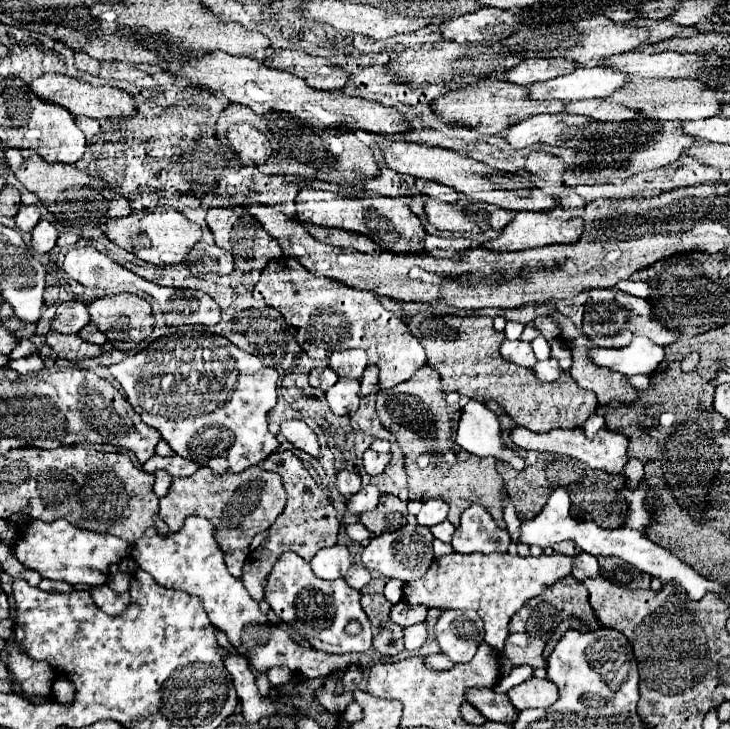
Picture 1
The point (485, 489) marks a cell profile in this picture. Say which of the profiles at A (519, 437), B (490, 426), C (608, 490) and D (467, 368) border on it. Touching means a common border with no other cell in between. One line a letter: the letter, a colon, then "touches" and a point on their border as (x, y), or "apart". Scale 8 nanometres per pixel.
A: apart
B: touches (455, 437)
C: touches (500, 474)
D: touches (439, 375)

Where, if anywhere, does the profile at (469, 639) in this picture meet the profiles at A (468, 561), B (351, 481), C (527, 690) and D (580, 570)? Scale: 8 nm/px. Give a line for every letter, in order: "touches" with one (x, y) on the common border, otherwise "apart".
A: touches (477, 615)
B: apart
C: apart
D: apart

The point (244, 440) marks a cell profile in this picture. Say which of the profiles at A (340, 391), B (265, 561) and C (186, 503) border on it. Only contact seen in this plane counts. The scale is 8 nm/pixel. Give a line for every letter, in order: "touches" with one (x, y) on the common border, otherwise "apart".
A: apart
B: touches (266, 457)
C: touches (227, 469)

